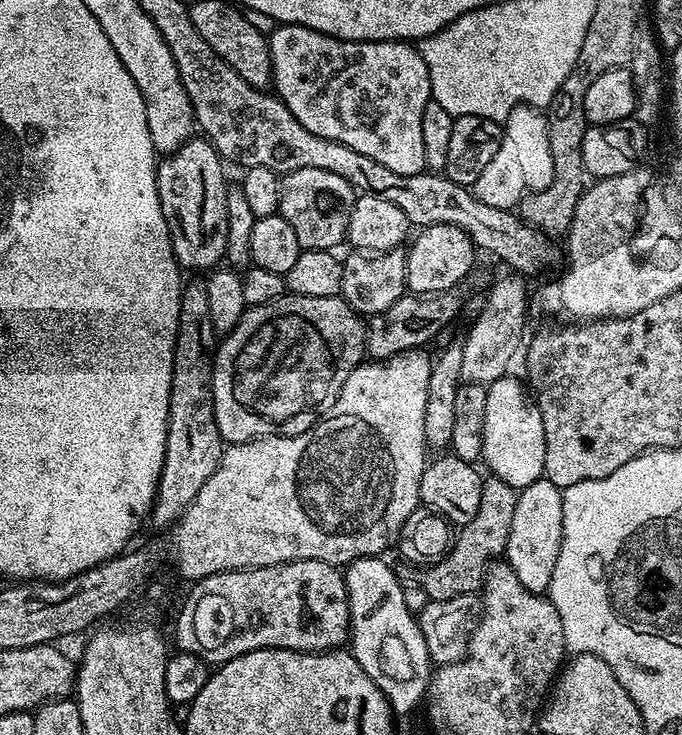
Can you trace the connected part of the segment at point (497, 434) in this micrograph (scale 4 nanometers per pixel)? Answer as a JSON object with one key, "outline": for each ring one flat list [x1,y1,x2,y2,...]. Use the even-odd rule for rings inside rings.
{"outline":[[512,374,503,376,493,384,487,385,486,418,482,422,482,464,492,471,489,473,495,479,519,490,543,477,546,462,546,434,542,430,542,414,535,399,530,395,525,381,515,380,514,376]]}

